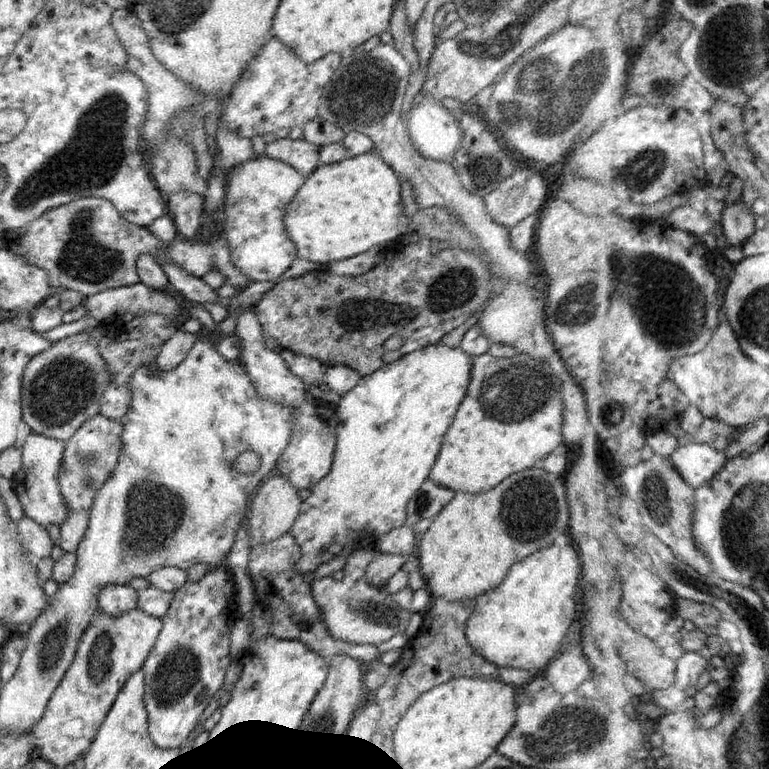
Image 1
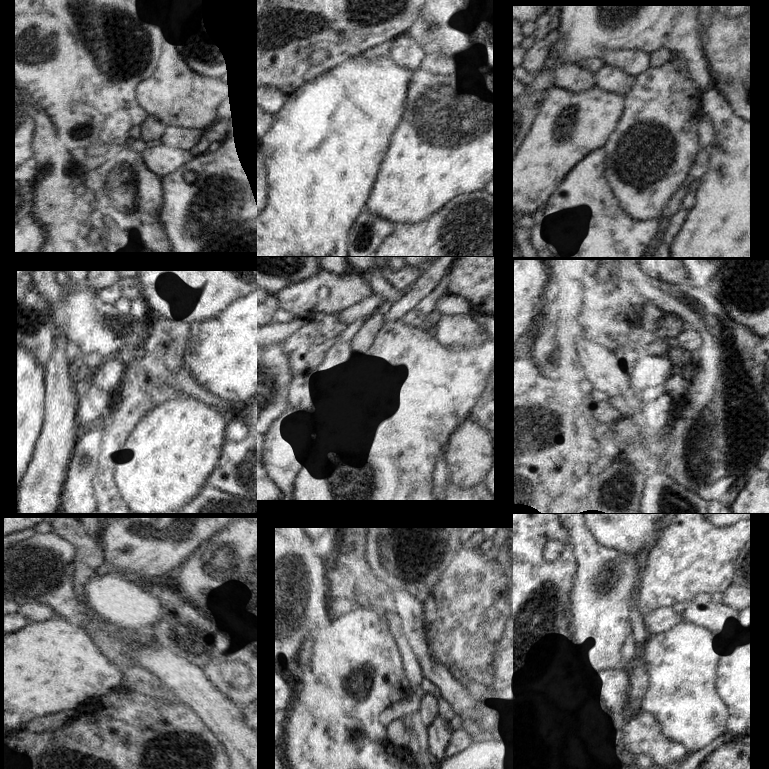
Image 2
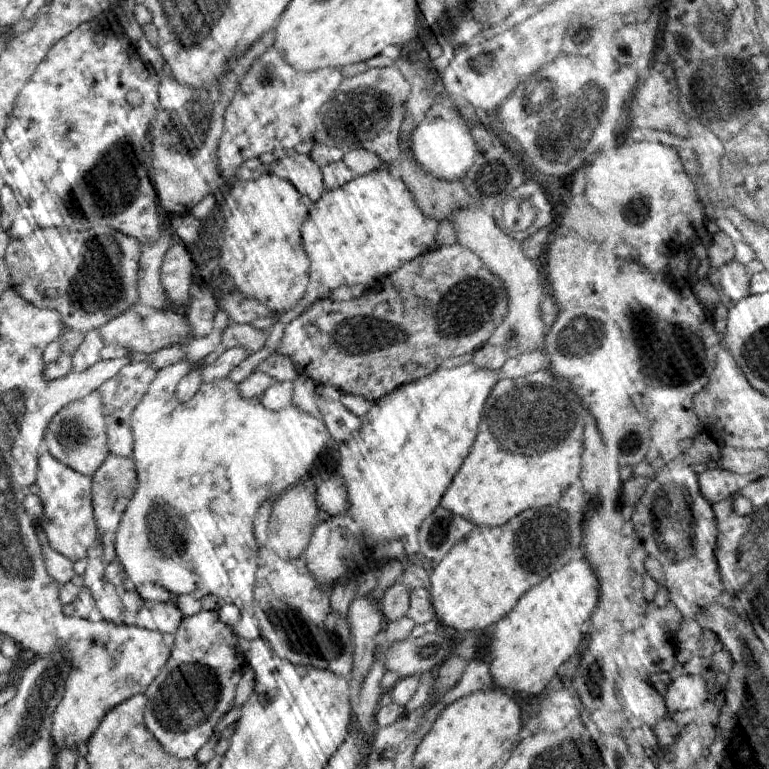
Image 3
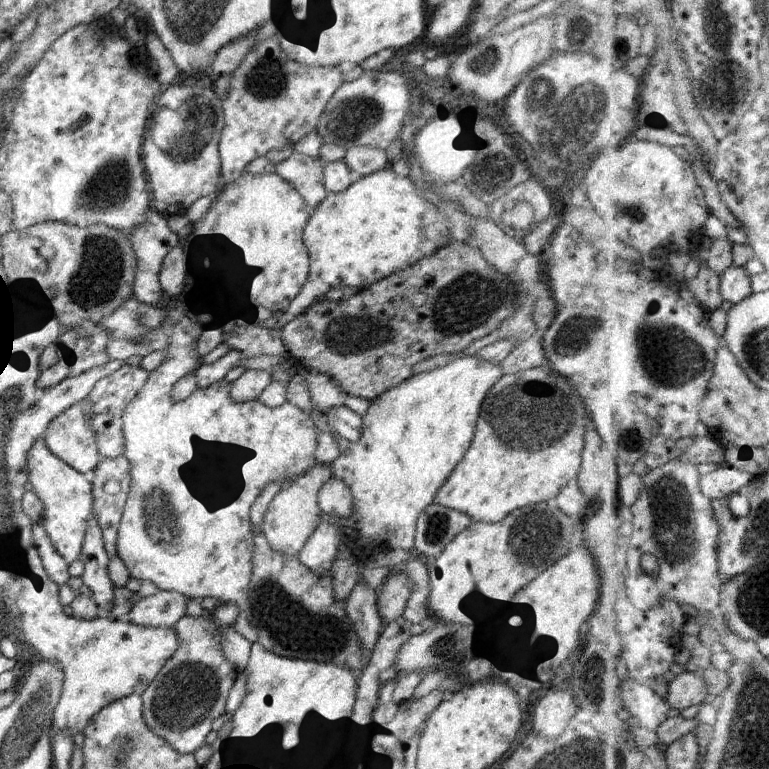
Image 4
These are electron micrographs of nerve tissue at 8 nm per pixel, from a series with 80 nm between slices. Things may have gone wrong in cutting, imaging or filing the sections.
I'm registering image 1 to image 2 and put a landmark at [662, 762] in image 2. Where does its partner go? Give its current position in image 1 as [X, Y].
[225, 288]

